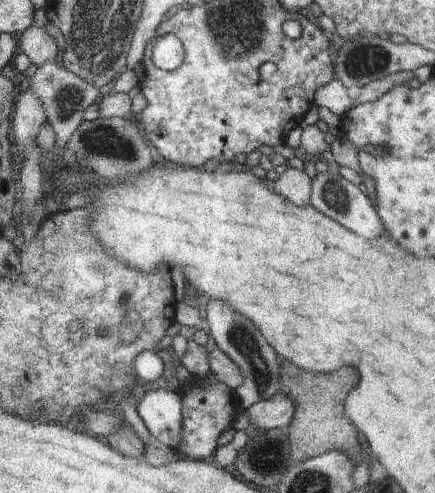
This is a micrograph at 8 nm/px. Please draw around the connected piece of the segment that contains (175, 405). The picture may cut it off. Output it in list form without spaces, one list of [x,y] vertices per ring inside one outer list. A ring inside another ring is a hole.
[[[164,382],[148,386],[137,412],[154,439],[176,450],[183,433],[180,392],[169,391]]]

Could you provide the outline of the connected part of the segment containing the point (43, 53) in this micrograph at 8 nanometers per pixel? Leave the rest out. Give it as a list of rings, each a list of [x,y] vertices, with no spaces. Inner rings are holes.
[[[32,26],[18,36],[21,52],[28,56],[34,66],[46,65],[48,60],[58,60],[56,40],[48,34],[45,28]]]

